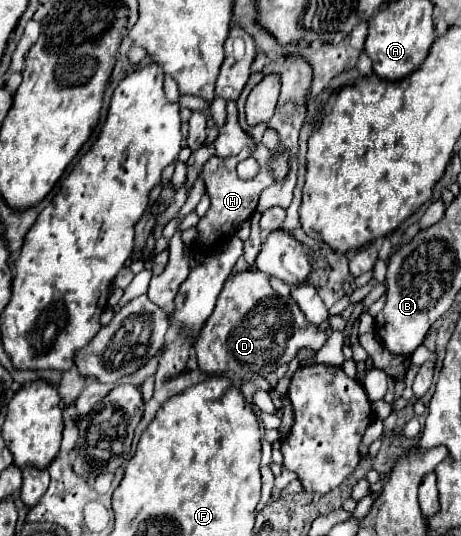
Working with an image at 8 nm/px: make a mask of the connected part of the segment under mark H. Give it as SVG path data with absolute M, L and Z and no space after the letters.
M256 141L256 151L254 151L254 157L256 161L260 163L260 173L252 179L252 181L238 181L238 175L236 175L236 163L240 163L242 159L246 159L248 155L252 155L250 151L242 151L240 155L236 157L212 157L200 171L200 179L204 181L206 185L206 195L210 197L212 205L208 209L208 213L200 219L200 223L196 225L198 229L198 235L196 235L196 241L194 241L194 249L196 253L200 255L208 255L216 249L220 249L220 245L224 245L224 241L228 241L230 237L234 237L234 233L238 231L238 227L248 221L258 205L258 197L260 193L272 185L272 173L268 173L268 165L264 161L264 149L262 149L262 143Z

